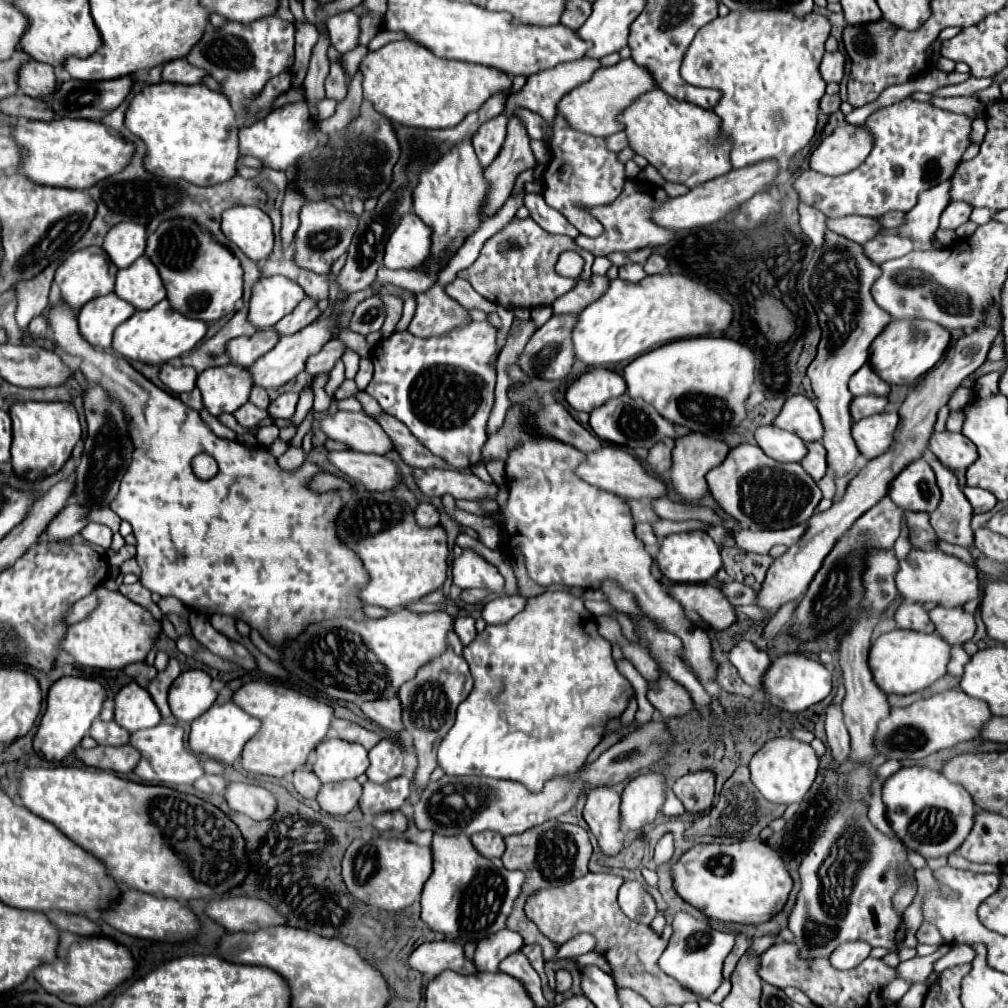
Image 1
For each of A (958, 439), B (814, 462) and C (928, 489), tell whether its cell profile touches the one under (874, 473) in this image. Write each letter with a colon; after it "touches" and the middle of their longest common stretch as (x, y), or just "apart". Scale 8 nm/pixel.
A: touches (929, 440)
B: apart
C: touches (900, 472)

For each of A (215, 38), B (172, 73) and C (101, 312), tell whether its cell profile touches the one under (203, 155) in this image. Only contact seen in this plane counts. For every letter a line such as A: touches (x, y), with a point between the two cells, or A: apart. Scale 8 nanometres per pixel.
A: touches (230, 104)
B: touches (181, 83)
C: apart

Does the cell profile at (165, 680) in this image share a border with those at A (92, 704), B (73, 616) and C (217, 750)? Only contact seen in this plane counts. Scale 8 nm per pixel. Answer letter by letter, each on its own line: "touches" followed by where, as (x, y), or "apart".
A: apart
B: apart
C: apart

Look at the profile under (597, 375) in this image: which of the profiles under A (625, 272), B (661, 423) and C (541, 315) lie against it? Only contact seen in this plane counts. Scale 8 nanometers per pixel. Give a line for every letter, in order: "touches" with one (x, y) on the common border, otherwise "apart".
A: apart
B: touches (609, 400)
C: apart

